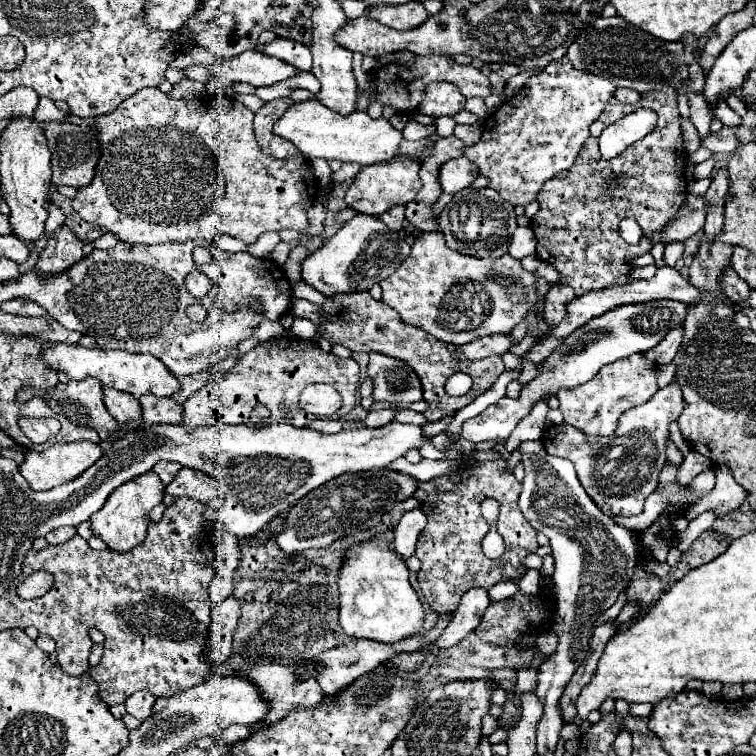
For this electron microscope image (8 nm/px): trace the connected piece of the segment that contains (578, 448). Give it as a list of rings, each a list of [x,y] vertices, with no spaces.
[[[671,381],[659,389],[647,403],[629,409],[621,419],[613,437],[589,437],[575,427],[561,425],[549,429],[543,437],[551,455],[565,457],[575,465],[583,489],[595,499],[597,507],[609,515],[633,517],[643,513],[643,501],[657,489],[659,471],[665,465],[665,449],[669,439],[669,425],[683,411],[683,395],[679,385]]]

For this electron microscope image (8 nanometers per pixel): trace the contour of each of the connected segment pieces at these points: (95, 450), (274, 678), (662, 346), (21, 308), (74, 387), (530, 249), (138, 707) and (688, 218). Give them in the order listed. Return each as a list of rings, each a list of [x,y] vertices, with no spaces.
[[[91,441],[57,443],[57,445],[51,445],[49,449],[45,449],[45,451],[27,451],[25,461],[19,467],[19,471],[29,481],[33,491],[47,491],[47,489],[53,489],[61,483],[73,481],[85,469],[89,469],[101,455],[103,455],[103,449],[101,449],[99,443],[91,443]]]
[[[255,665],[245,676],[259,689],[269,703],[269,713],[263,723],[275,723],[295,707],[319,707],[323,693],[315,677],[307,681],[295,679],[293,667],[287,665]]]
[[[683,325],[671,329],[667,333],[667,337],[657,347],[653,347],[651,351],[647,351],[645,355],[647,355],[647,359],[651,359],[657,365],[671,363],[673,357],[675,357],[675,353],[677,353],[677,349],[679,349],[679,345],[681,345],[681,341],[683,341]]]
[[[21,297],[1,303],[1,309],[11,315],[23,315],[23,317],[45,317],[47,315],[47,311],[41,305],[37,305],[29,299],[21,299]]]
[[[87,377],[83,381],[69,379],[67,383],[59,383],[57,387],[51,387],[47,391],[37,391],[37,395],[43,395],[43,399],[47,399],[49,407],[57,415],[63,415],[63,417],[71,419],[71,423],[75,423],[75,425],[85,425],[85,427],[95,429],[99,433],[101,441],[111,443],[115,439],[113,435],[119,429],[119,425],[115,423],[115,419],[105,409],[105,403],[103,403],[103,385],[99,383],[99,379],[95,379],[95,377]]]
[[[517,227],[515,235],[511,239],[511,245],[509,245],[509,253],[521,261],[535,253],[535,245],[537,245],[537,241],[535,241],[531,227]]]
[[[137,691],[125,701],[125,707],[127,707],[127,713],[131,713],[133,717],[143,721],[151,715],[153,703],[155,703],[155,697],[149,691]]]
[[[689,195],[679,209],[679,213],[661,229],[651,235],[651,243],[675,243],[675,241],[687,241],[697,231],[701,231],[705,225],[705,199]]]

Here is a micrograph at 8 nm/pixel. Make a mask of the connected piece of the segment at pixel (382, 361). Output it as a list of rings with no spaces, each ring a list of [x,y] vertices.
[[[369,353],[367,375],[373,379],[373,399],[393,405],[409,405],[423,399],[423,389],[415,371],[393,357]]]

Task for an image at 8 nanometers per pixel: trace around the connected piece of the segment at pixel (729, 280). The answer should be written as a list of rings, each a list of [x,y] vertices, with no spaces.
[[[727,267],[723,271],[723,275],[721,275],[721,287],[723,287],[725,295],[729,299],[733,299],[735,303],[743,303],[743,299],[747,299],[747,295],[749,295],[747,283],[743,279],[739,279],[739,275],[731,267]]]

